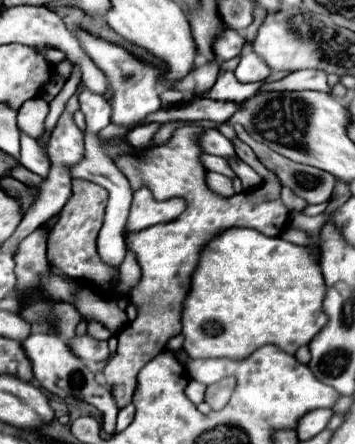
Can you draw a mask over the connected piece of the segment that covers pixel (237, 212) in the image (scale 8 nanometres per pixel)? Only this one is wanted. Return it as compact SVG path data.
M184 125L178 127L164 145L152 147L144 159L118 157L118 167L126 173L134 189L138 189L140 185L148 185L156 199L182 197L188 203L188 209L176 221L126 235L126 243L136 253L142 267L142 279L130 291L130 301L136 301L140 305L140 313L118 333L118 351L114 357L110 357L110 363L104 369L106 383L118 407L132 401L138 371L160 351L164 351L166 343L182 331L182 301L190 291L190 279L198 265L200 253L210 243L210 239L218 237L230 227L252 227L268 237L278 237L288 225L290 215L280 201L282 185L278 177L274 177L274 173L270 173L260 161L258 173L264 183L258 189L244 191L232 197L220 197L218 193L208 189L206 167L200 163L202 149L198 145L202 131L202 127Z

